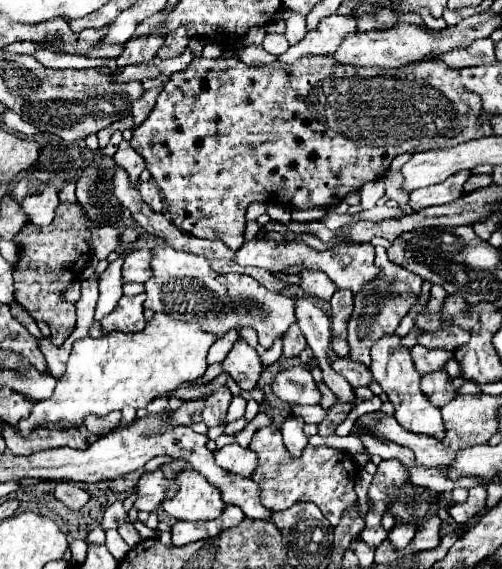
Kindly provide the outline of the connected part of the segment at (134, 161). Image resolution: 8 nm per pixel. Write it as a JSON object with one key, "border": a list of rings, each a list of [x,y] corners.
{"border":[[[125,139],[121,141],[121,145],[119,145],[119,149],[117,149],[117,153],[115,153],[113,159],[115,159],[115,163],[117,163],[119,167],[123,167],[125,171],[129,171],[131,185],[137,187],[139,175],[141,175],[141,171],[145,169],[145,161],[143,161],[141,155],[135,153],[135,149],[129,145],[129,141],[125,141]]]}

